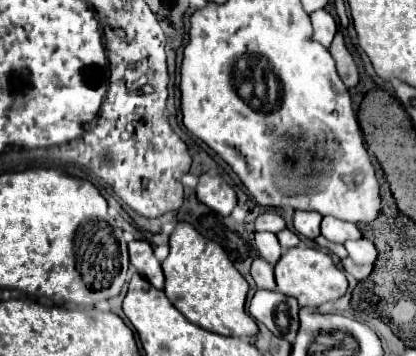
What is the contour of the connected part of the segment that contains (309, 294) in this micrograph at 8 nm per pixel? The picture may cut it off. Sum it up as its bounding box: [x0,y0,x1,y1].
[275,247,347,309]

